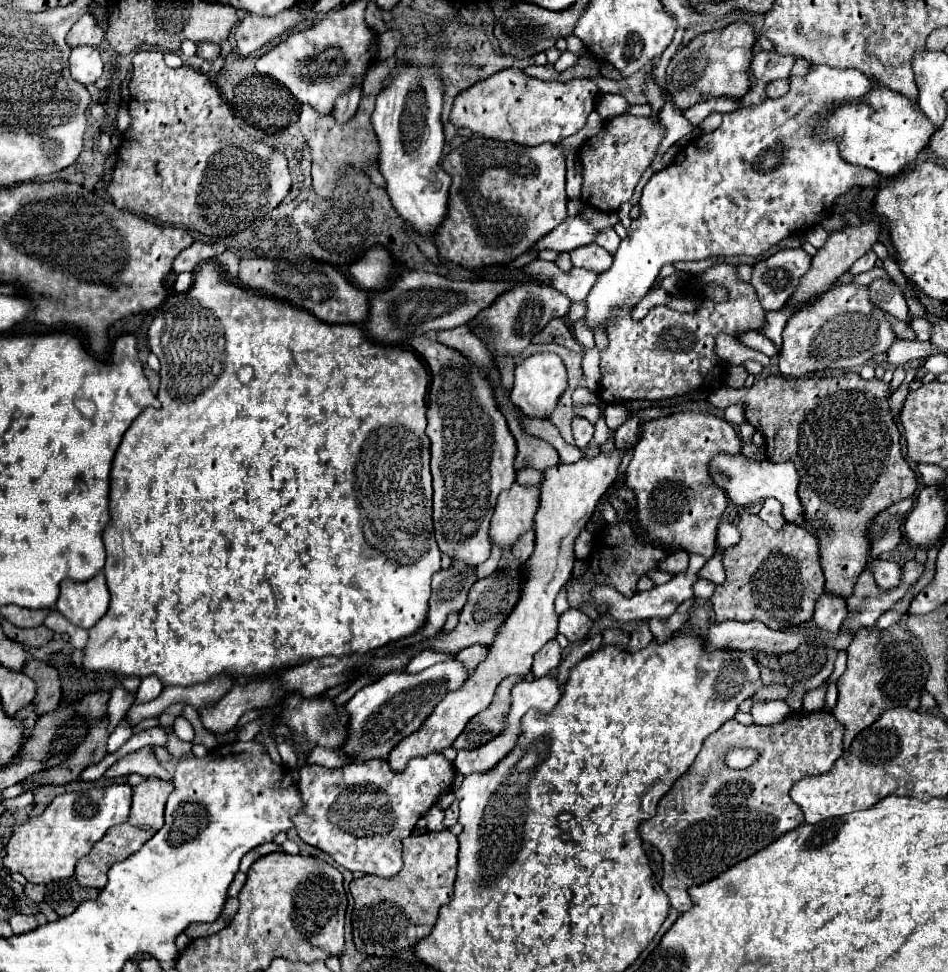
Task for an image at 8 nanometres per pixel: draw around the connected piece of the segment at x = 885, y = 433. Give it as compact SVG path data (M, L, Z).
M848 371L836 377L768 377L752 387L732 389L728 385L718 387L712 393L712 403L718 409L726 409L736 403L744 407L746 421L766 437L766 451L770 461L792 461L800 473L798 497L802 499L802 515L816 533L820 543L820 565L826 577L826 591L848 599L854 591L858 575L868 563L866 527L894 501L912 497L916 491L916 473L906 461L900 445L900 431L890 415L890 385L880 379L862 379L858 373Z

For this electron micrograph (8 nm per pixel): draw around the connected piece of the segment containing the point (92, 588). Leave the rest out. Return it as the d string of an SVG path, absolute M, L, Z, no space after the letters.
M98 573L82 583L64 579L60 583L60 597L56 601L56 609L74 625L90 629L108 611L108 601L110 593L104 573Z

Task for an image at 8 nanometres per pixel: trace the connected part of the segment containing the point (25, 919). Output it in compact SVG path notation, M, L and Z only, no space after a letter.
M14 915L8 923L10 923L10 927L14 929L14 933L20 935L20 933L34 931L36 927L44 925L44 923L46 923L46 917L44 917L44 915Z

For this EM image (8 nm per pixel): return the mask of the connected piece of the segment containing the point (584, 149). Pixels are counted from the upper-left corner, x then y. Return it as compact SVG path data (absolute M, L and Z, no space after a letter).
M618 115L604 121L602 129L580 147L580 163L584 165L582 201L600 211L618 211L632 197L636 183L650 167L662 135L664 129L650 117Z

